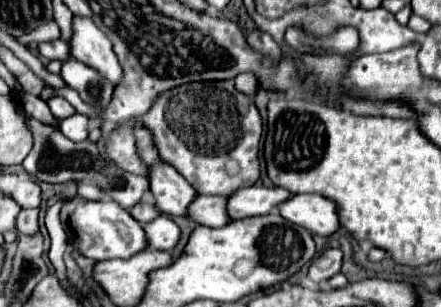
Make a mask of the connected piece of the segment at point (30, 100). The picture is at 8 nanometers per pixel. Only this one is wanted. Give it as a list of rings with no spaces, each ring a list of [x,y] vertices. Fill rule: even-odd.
[[[25,94],[22,98],[22,105],[28,115],[32,116],[43,124],[51,125],[53,123],[59,124],[60,122],[54,116],[53,122],[49,121],[50,117],[52,118],[51,111],[47,103],[42,101],[39,97],[31,94]]]

